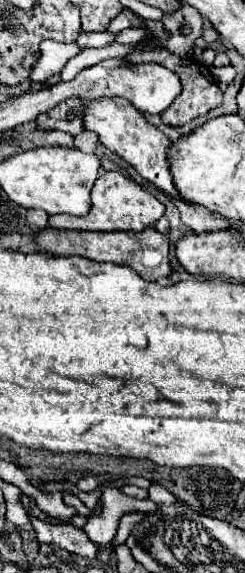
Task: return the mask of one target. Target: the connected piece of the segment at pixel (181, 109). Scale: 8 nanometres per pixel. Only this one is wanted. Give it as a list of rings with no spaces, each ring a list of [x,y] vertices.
[[[141,50],[141,52],[133,52],[131,56],[127,56],[127,60],[133,60],[133,62],[157,62],[157,64],[163,64],[165,68],[173,70],[179,78],[181,78],[181,84],[183,84],[183,92],[175,98],[175,102],[161,114],[161,120],[163,124],[167,126],[173,126],[173,128],[181,128],[185,124],[189,124],[191,120],[195,120],[197,116],[203,116],[207,114],[209,110],[217,108],[221,102],[223,102],[223,92],[219,88],[219,84],[215,82],[215,78],[211,76],[209,68],[203,66],[201,62],[193,60],[193,58],[183,58],[183,56],[173,56],[169,54],[167,50]]]

